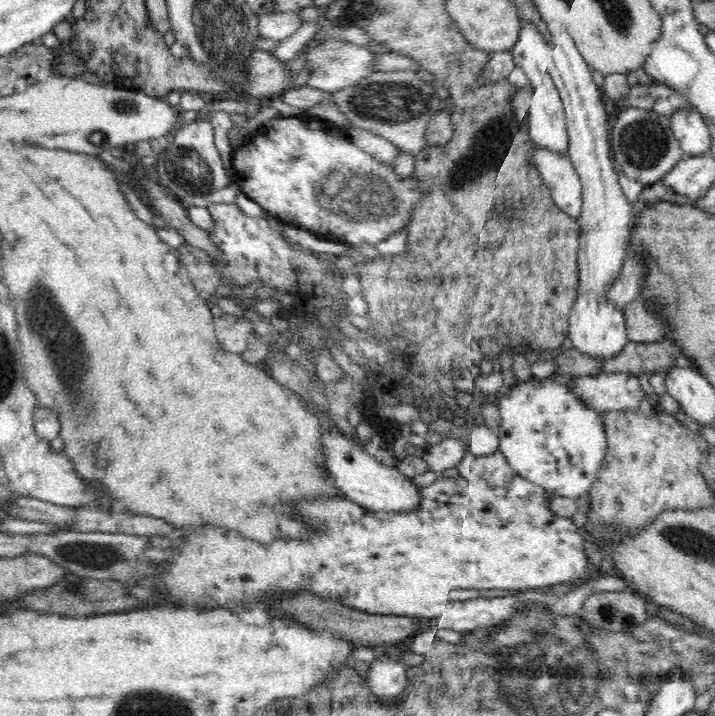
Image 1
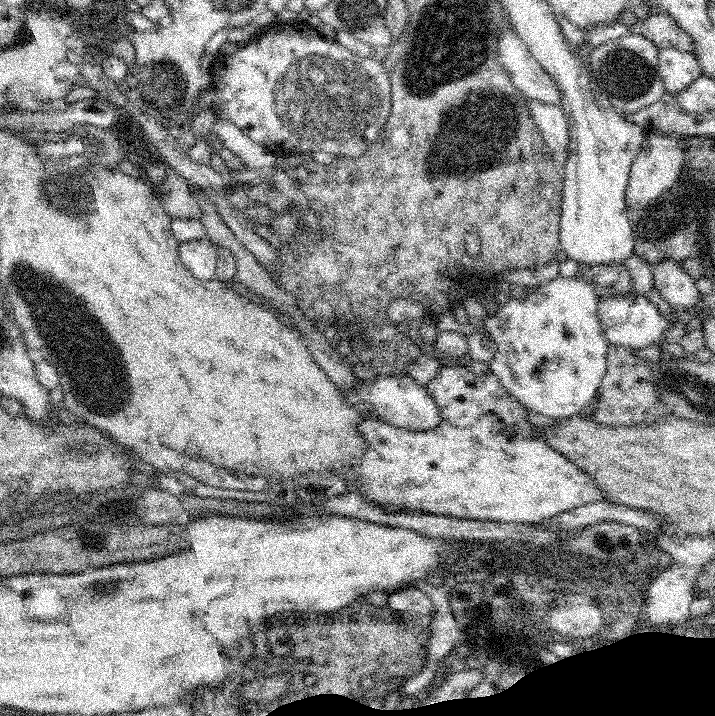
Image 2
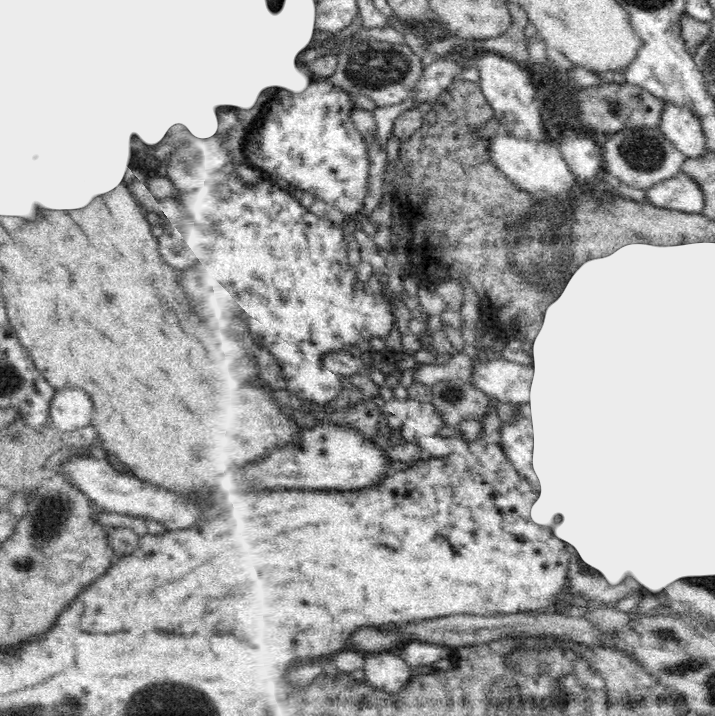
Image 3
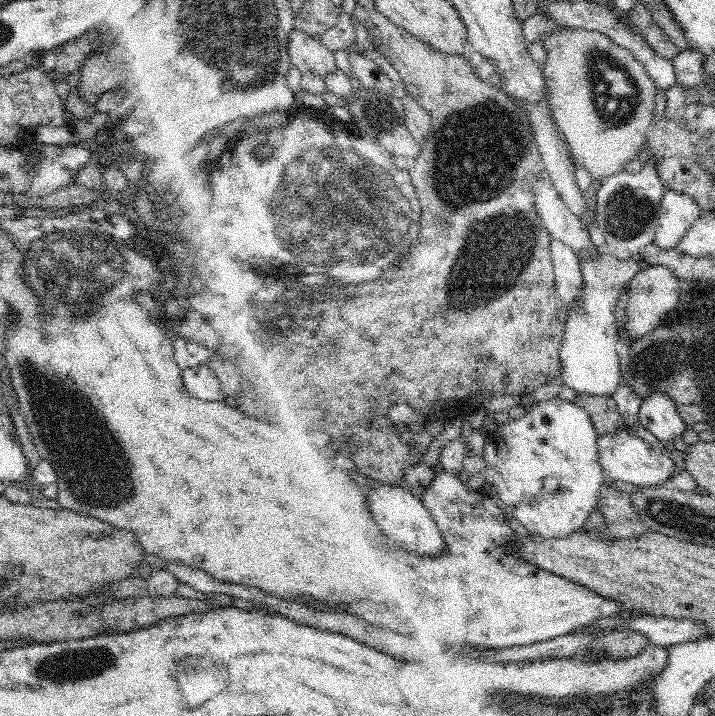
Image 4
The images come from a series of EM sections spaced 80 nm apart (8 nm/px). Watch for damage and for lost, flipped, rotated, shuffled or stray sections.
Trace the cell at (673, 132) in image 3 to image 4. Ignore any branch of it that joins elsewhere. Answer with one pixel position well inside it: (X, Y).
(677, 215)

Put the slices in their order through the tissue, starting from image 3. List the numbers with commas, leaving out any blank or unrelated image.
3, 1, 2, 4

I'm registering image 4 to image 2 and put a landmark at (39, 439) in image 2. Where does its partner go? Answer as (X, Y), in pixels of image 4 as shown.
(35, 528)

